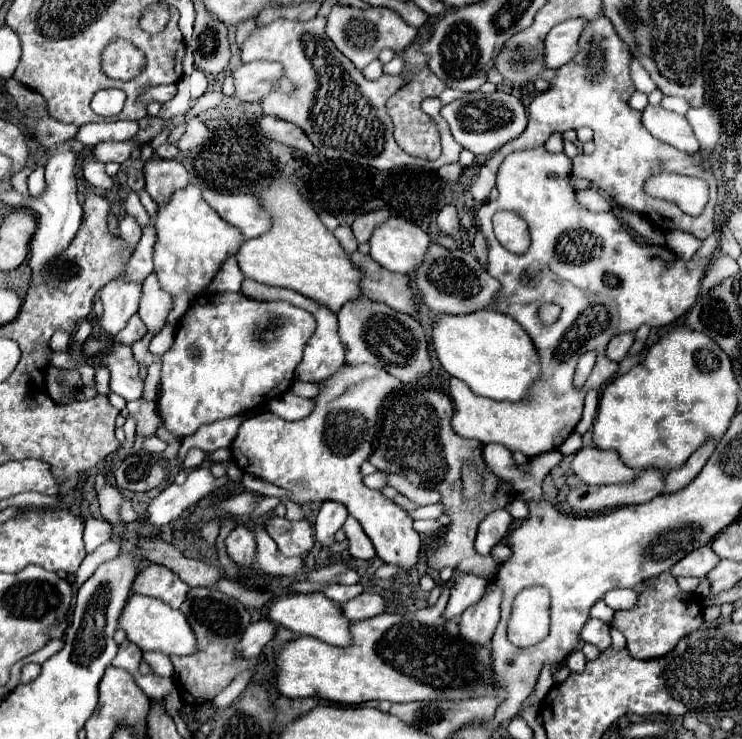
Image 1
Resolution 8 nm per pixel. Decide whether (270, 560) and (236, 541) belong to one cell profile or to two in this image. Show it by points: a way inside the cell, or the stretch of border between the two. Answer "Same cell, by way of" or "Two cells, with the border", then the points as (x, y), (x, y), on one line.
Two cells, with the border (245, 522), (245, 524), (255, 533), (256, 541), (258, 544), (257, 553), (254, 562), (252, 563), (253, 568)

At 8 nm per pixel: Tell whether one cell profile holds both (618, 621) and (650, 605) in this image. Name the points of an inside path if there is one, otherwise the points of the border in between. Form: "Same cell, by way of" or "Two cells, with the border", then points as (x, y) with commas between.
Same cell, by way of (635, 613)

